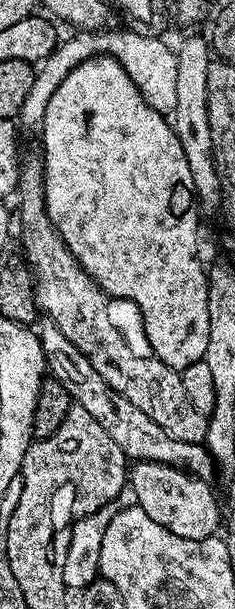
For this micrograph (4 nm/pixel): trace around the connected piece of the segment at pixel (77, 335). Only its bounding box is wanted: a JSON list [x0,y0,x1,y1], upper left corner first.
[16,158,208,444]

